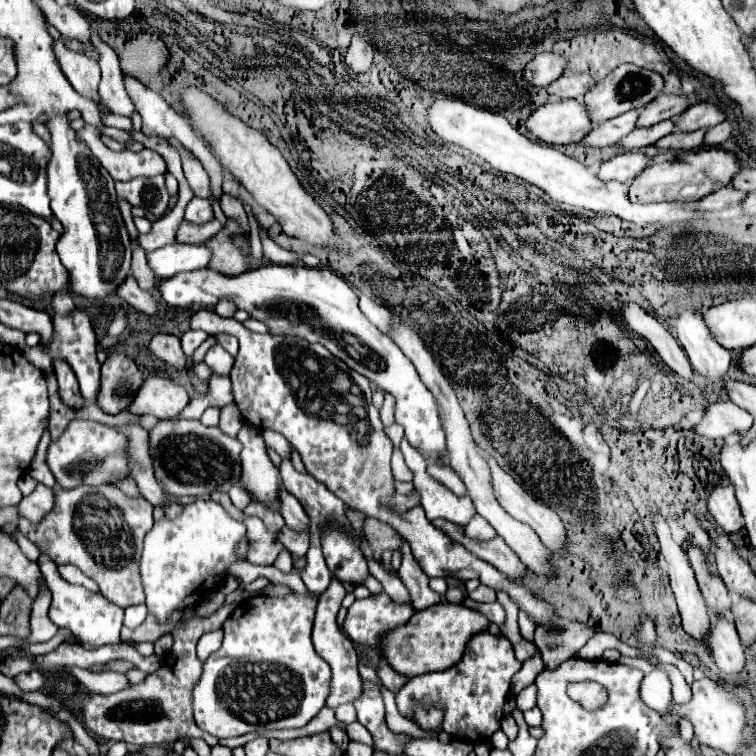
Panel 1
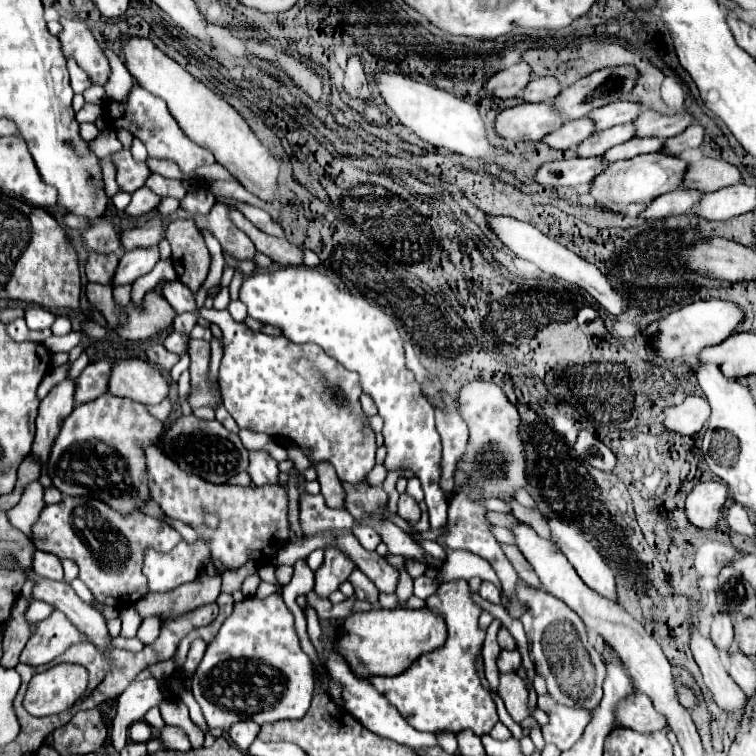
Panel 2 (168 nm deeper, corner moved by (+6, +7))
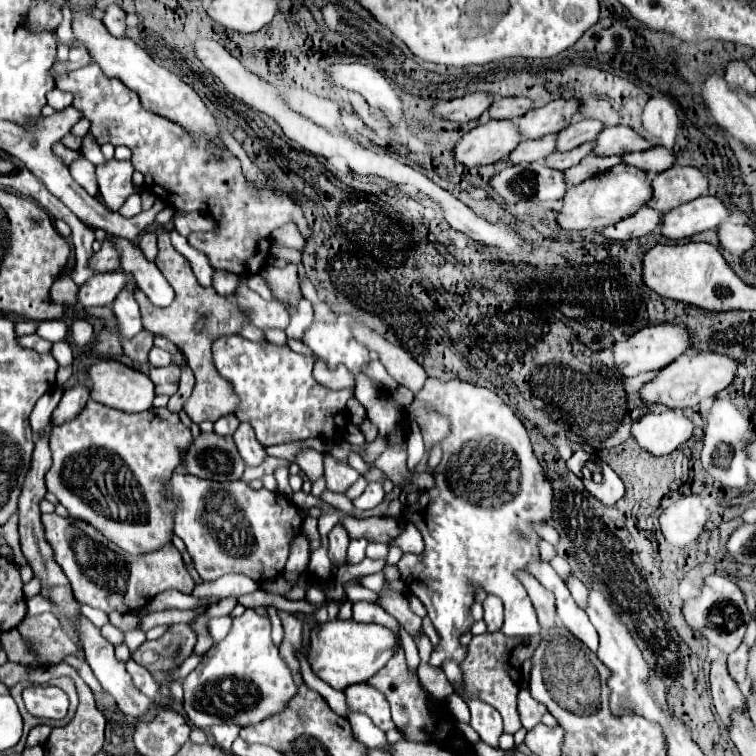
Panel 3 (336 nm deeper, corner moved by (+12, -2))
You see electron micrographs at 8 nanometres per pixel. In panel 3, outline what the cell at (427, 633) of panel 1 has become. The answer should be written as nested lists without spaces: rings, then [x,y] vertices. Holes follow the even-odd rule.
[[[334,619],[318,625],[318,633],[316,629],[310,633],[310,647],[306,659],[312,671],[322,681],[342,691],[354,683],[364,683],[372,675],[376,675],[376,671],[380,671],[388,663],[394,649],[396,649],[394,635],[386,627],[356,623],[354,619],[350,621]]]

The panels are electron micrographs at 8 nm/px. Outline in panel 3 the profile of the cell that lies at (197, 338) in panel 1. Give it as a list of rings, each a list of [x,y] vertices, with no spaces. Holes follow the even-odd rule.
[[[158,347],[150,349],[150,365],[152,367],[166,367],[170,365],[170,355]]]

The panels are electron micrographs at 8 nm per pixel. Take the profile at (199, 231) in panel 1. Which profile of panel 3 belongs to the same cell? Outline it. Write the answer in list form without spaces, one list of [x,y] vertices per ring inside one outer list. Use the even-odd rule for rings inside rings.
[[[106,239],[106,241],[102,243],[102,249],[92,255],[92,259],[88,261],[88,265],[90,265],[90,269],[94,269],[96,273],[118,271],[118,269],[120,269],[120,255],[118,255],[118,251],[112,247],[112,243]]]

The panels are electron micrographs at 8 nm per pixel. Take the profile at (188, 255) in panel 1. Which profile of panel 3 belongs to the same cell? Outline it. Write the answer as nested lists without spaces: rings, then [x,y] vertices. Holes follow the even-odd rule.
[[[124,271],[92,275],[92,279],[88,279],[84,285],[78,287],[76,305],[82,309],[106,307],[112,303],[112,299],[118,295],[118,291],[126,287],[126,283],[128,283],[128,277]]]

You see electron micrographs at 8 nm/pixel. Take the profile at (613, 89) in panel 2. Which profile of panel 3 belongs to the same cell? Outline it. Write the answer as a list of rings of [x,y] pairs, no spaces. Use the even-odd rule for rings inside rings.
[[[552,101],[548,105],[530,109],[518,119],[518,129],[522,139],[540,139],[550,133],[558,133],[572,123],[572,117],[578,111],[576,101]]]

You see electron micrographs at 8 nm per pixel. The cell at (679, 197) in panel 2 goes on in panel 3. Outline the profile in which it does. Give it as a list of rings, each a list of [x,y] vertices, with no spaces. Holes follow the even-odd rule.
[[[642,207],[634,215],[618,221],[616,225],[604,227],[602,235],[614,241],[630,241],[630,239],[652,233],[660,225],[660,219],[662,215],[656,215],[656,211],[652,211],[650,207]]]

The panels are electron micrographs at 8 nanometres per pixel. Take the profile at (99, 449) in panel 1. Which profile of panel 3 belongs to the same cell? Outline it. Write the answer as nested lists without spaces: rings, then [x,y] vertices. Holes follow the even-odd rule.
[[[90,399],[76,419],[52,427],[50,451],[54,463],[46,473],[46,485],[48,491],[54,493],[68,509],[70,517],[90,523],[108,541],[116,543],[130,555],[158,551],[164,545],[172,543],[174,509],[178,505],[178,497],[170,493],[170,479],[172,473],[180,467],[182,455],[188,449],[190,441],[190,429],[182,425],[178,413],[168,411],[166,407],[152,407],[142,413],[124,413]]]

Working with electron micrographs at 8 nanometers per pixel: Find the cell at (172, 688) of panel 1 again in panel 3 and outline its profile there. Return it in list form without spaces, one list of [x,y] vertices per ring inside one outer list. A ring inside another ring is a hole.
[[[218,617],[218,619],[212,619],[210,623],[208,623],[208,627],[210,627],[210,635],[214,637],[214,641],[218,643],[218,639],[224,639],[226,635],[228,635],[228,631],[230,631],[230,621],[232,621],[232,617]]]

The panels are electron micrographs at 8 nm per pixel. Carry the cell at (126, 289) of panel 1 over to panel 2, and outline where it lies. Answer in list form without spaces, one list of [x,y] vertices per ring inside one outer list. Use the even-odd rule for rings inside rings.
[[[90,254],[88,264],[86,264],[86,276],[90,282],[112,286],[112,278],[116,274],[116,268],[118,268],[116,254],[110,254],[106,258],[102,258],[100,254]]]

